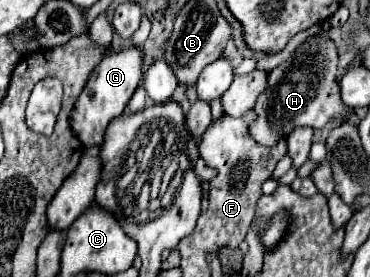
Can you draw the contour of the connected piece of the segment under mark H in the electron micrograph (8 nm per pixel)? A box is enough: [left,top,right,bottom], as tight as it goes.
[250,35,346,145]

